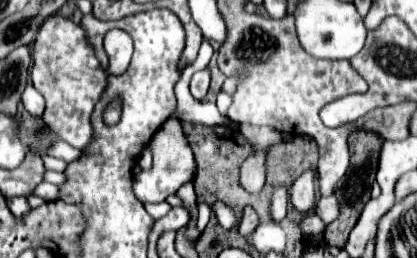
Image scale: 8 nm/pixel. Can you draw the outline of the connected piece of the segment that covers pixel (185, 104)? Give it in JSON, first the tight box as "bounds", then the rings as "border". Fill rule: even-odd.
{"bounds":[175,42,224,126],"border":[[[202,42],[200,54],[194,64],[190,64],[183,70],[179,81],[175,85],[175,95],[177,99],[176,111],[180,122],[190,122],[190,124],[204,124],[204,126],[220,126],[224,124],[224,118],[220,116],[218,108],[210,100],[198,101],[193,98],[189,90],[189,83],[192,74],[204,70],[212,58],[212,46],[210,42]]]}

